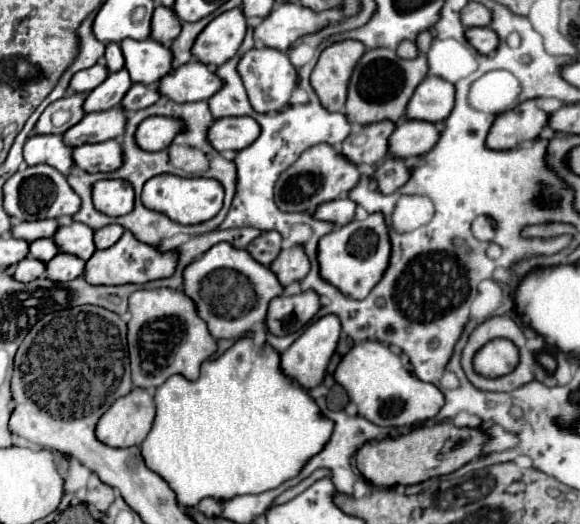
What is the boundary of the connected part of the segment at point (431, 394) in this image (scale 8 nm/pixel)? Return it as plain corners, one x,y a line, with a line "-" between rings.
362,341
354,345
342,357
334,379
346,389
350,401
356,403
358,415
382,427
404,427
432,419
444,405
444,393
436,385
424,383
410,373
402,365
402,359
380,341

